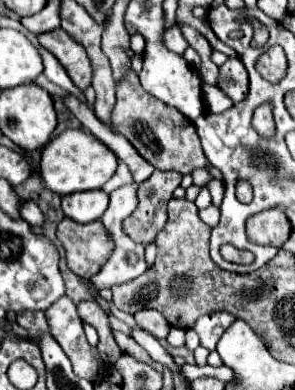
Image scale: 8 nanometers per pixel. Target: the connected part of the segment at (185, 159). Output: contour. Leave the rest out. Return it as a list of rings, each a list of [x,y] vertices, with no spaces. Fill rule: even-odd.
[[[130,71],[116,87],[116,105],[112,111],[112,121],[116,131],[128,137],[136,151],[160,171],[178,171],[182,175],[188,175],[196,167],[204,169],[210,165],[202,153],[194,123],[188,121],[188,117],[184,117],[178,109],[172,109],[170,105],[164,105],[162,101],[156,101],[156,97],[146,93],[134,71]]]

